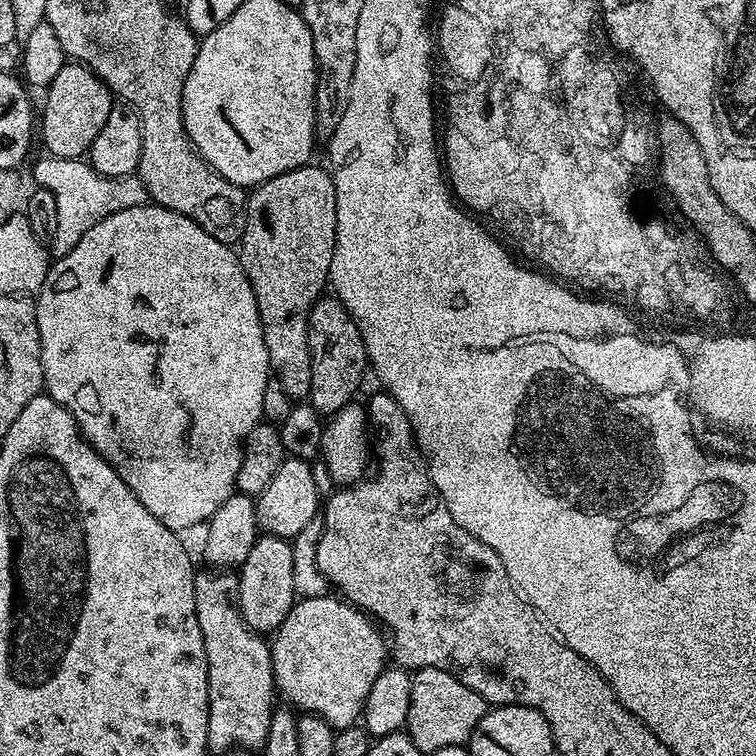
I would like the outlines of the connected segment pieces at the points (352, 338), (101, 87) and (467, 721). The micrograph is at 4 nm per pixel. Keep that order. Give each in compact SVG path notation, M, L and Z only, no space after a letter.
M321 298L310 310L308 345L310 346L310 390L306 400L315 412L320 413L321 417L330 418L335 412L342 410L342 406L353 403L357 399L356 391L359 390L360 383L364 380L364 371L367 373L370 368L368 351L362 342L362 334L354 318L350 318L348 311L335 298L329 298L329 300Z
M66 62L54 82L46 89L48 97L44 100L44 117L38 120L38 136L44 139L47 155L74 160L83 157L88 148L98 138L110 110L114 106L114 97L99 76L82 64Z
M418 668L411 673L410 710L406 731L422 754L442 750L442 746L467 745L479 720L485 714L486 705L470 686L458 682L454 674L437 668Z

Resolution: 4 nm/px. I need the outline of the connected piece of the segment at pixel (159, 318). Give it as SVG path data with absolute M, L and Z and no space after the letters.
M151 202L142 206L130 206L130 210L118 210L110 218L102 218L98 226L90 226L82 234L82 242L70 250L70 254L59 257L49 267L46 282L35 293L36 317L40 331L40 361L44 367L43 391L54 398L74 418L74 422L84 435L84 440L99 456L130 486L130 490L162 522L162 526L173 532L183 533L183 528L203 525L212 517L214 510L226 502L236 491L238 466L242 462L244 439L256 424L261 423L264 411L262 398L270 379L266 338L262 334L262 322L258 314L258 302L254 290L246 278L240 257L232 252L225 241L214 238L198 226L186 214L178 214L161 204Z

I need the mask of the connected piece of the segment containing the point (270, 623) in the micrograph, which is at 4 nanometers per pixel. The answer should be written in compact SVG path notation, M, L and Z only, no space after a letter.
M257 535L254 546L250 546L250 554L246 554L246 562L242 562L238 569L236 595L240 613L248 628L261 634L275 633L298 599L291 543L280 536Z

